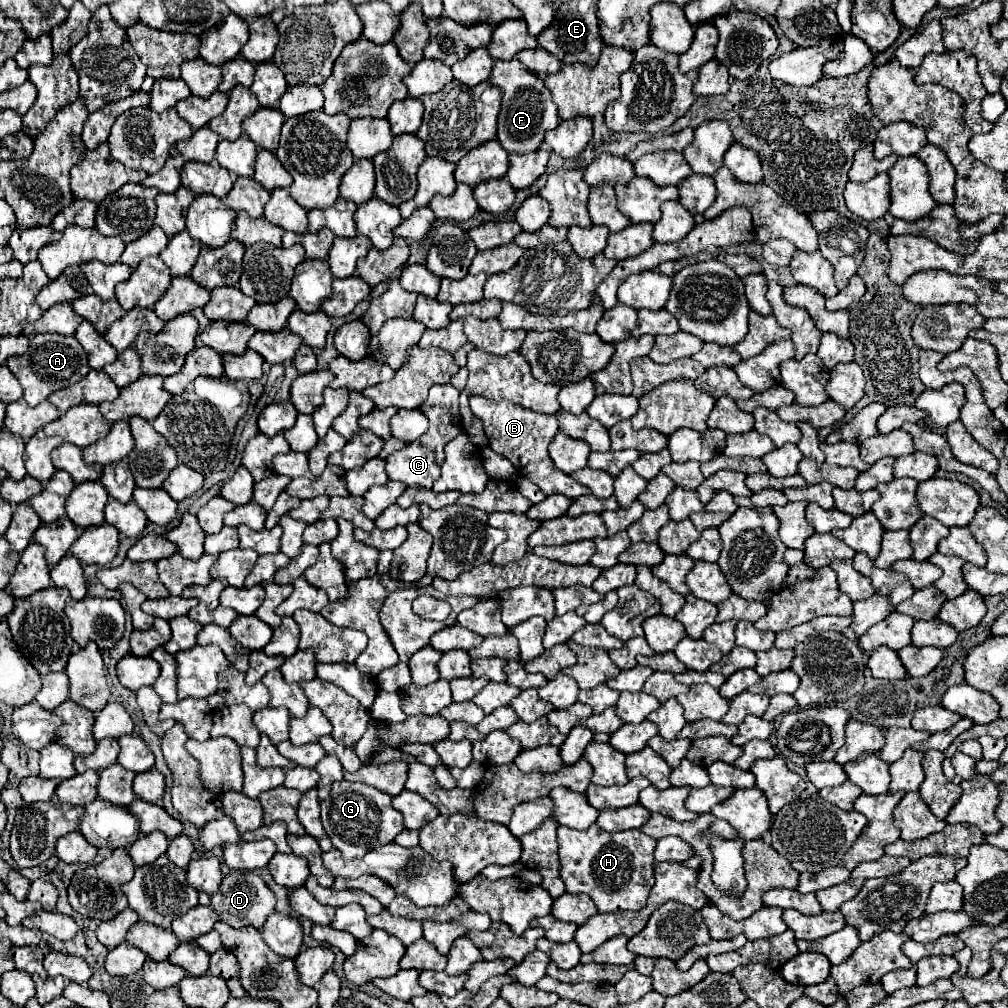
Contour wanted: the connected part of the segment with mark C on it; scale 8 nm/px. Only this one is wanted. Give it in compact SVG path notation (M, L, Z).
M435 384L429 390L429 396L425 404L419 408L421 412L427 412L429 418L429 430L415 442L407 444L405 448L393 452L391 456L385 458L385 472L389 480L399 480L407 486L421 486L421 488L431 488L433 482L439 478L439 466L445 458L445 444L455 440L455 436L461 432L461 414L459 414L459 390L455 390L451 384Z

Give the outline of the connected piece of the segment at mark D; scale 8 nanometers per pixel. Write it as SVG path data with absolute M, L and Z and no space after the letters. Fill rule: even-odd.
M235 870L223 878L221 888L219 888L219 892L215 892L211 896L209 906L217 912L219 920L229 924L231 928L243 928L243 926L261 928L265 924L267 916L275 910L275 896L257 874L247 872L247 870Z

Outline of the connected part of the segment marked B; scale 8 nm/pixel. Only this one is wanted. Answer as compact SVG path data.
M471 396L469 404L473 414L477 414L477 418L483 420L485 434L489 438L489 448L493 448L493 452L497 452L499 456L505 456L517 468L517 472L521 476L525 476L527 480L531 480L533 484L537 484L541 488L541 492L545 492L545 496L563 494L563 496L575 500L583 494L589 494L589 488L581 486L569 474L561 472L549 458L547 446L551 444L553 436L559 432L557 416L533 412L533 410L527 410L527 408L521 408L521 406L509 404L509 402L487 400L483 396Z

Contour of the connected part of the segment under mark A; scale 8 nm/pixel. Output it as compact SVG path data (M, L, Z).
M61 334L33 336L29 350L21 356L11 356L5 364L15 374L15 378L21 382L21 386L25 390L23 398L29 406L37 406L39 402L47 400L51 392L79 382L91 370L89 362L87 362L87 354L85 354L83 346L75 340L75 336L61 336Z

